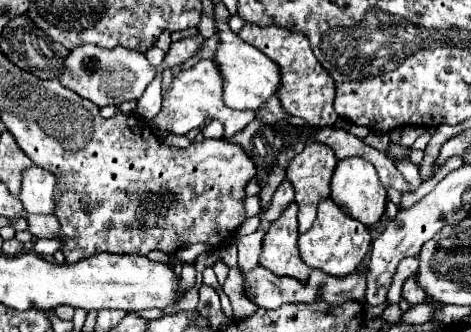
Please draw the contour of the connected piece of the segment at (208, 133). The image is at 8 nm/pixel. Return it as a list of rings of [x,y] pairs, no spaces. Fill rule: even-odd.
[[[212,120],[203,130],[204,138],[219,139],[224,137],[224,126],[218,120]]]

